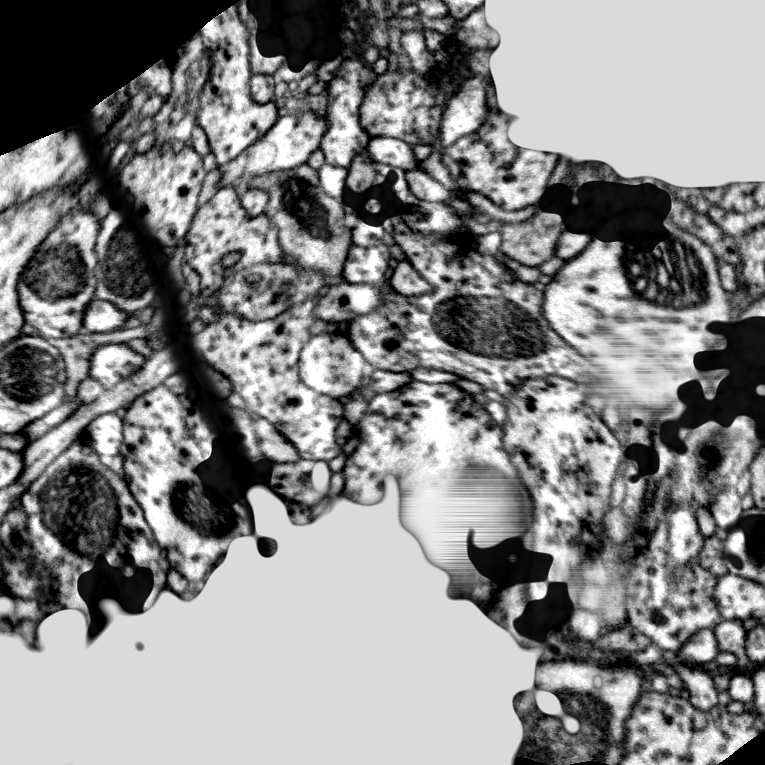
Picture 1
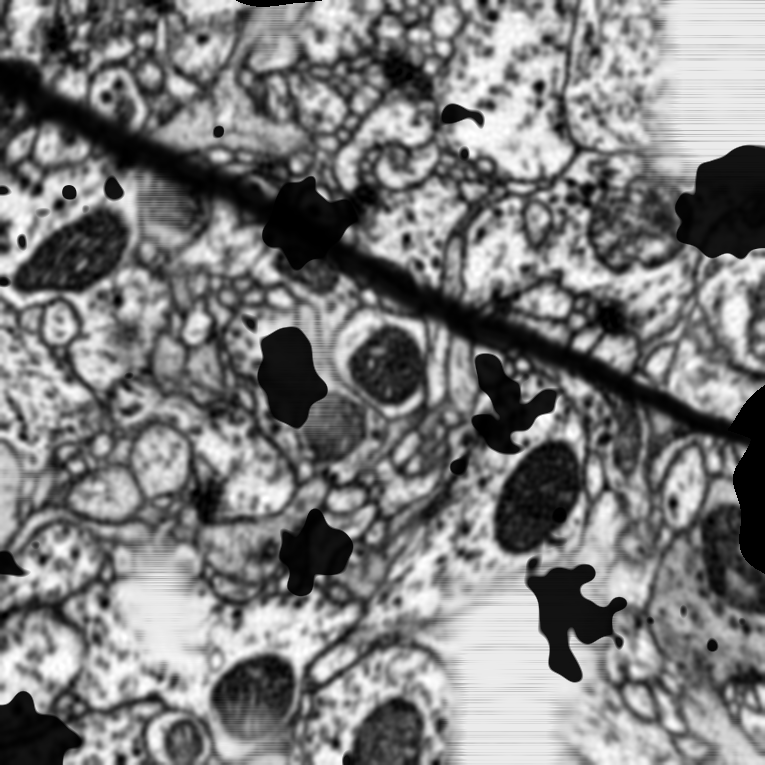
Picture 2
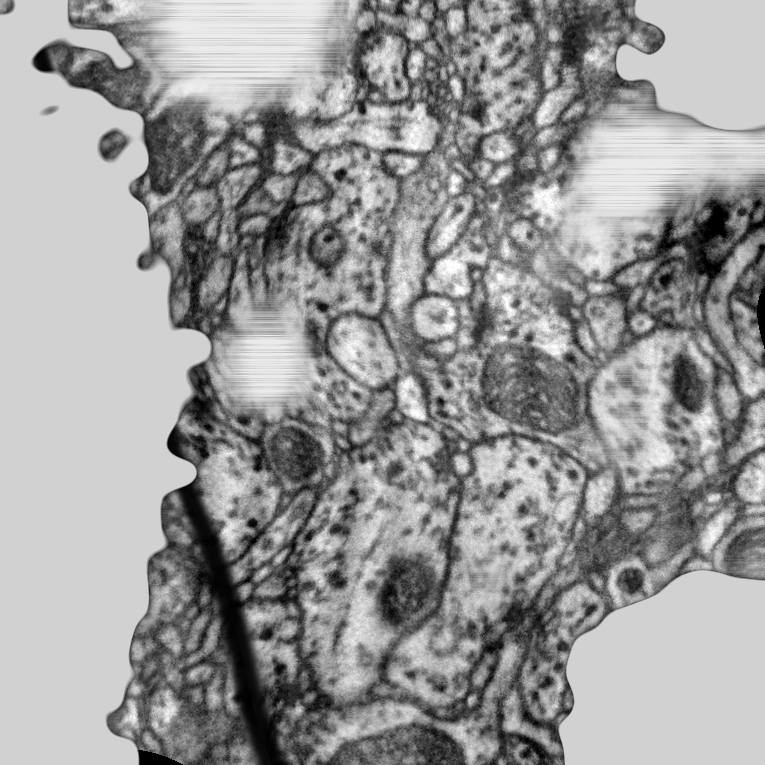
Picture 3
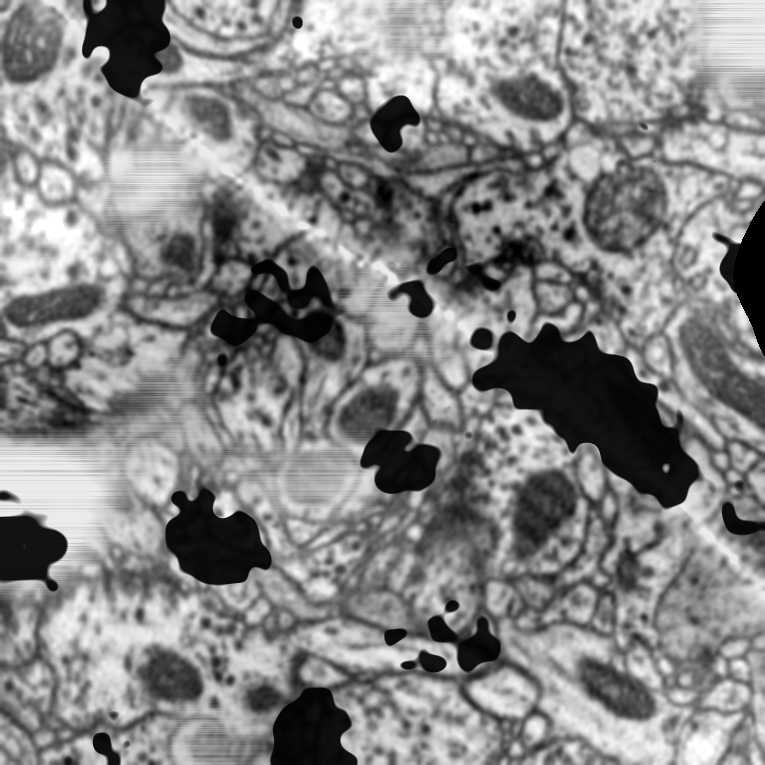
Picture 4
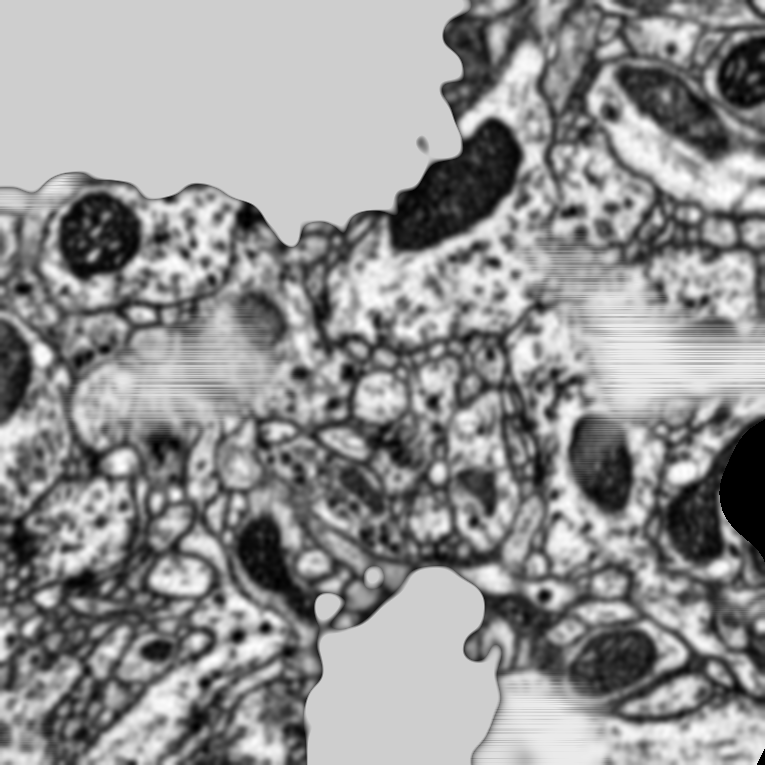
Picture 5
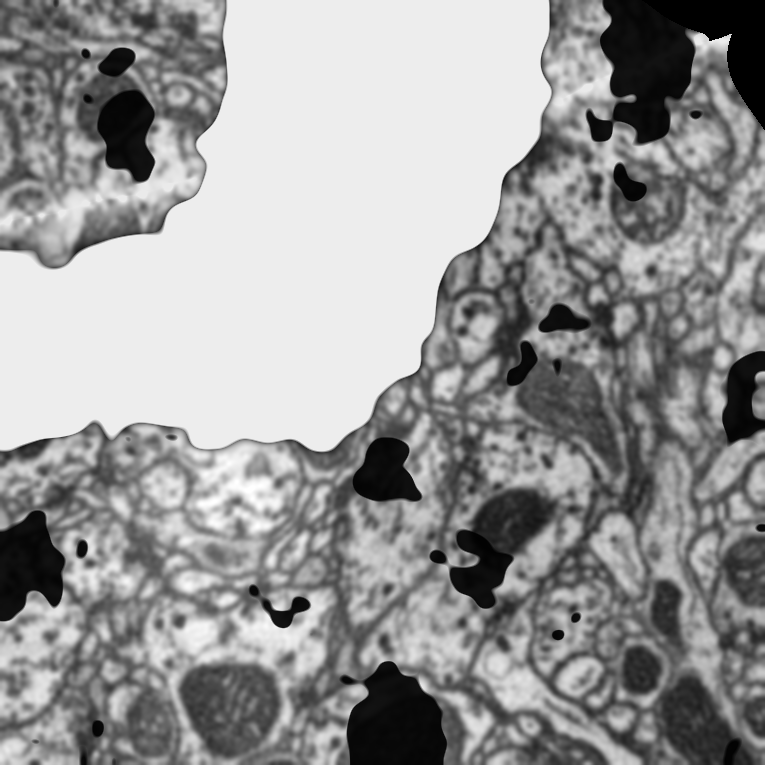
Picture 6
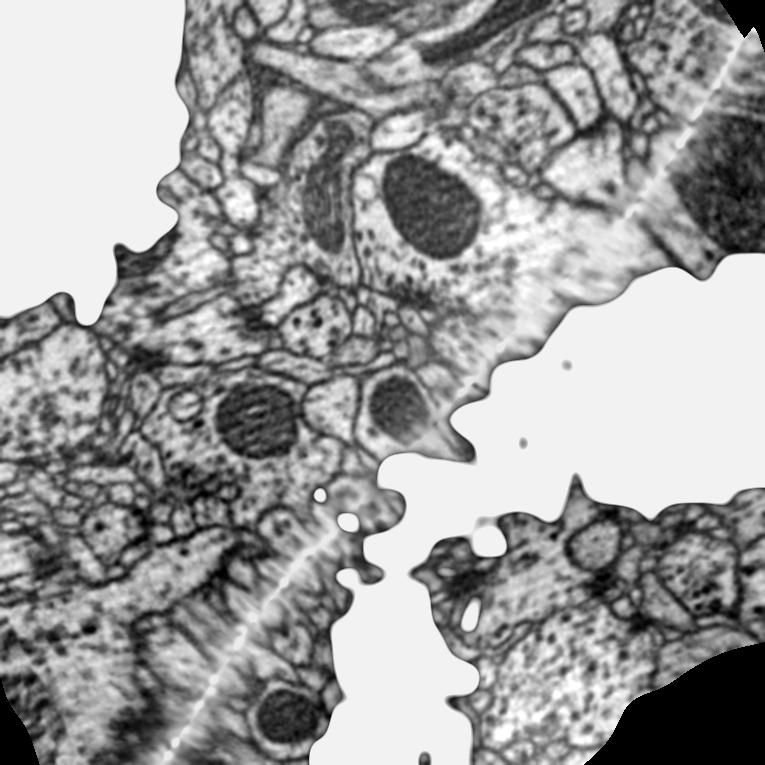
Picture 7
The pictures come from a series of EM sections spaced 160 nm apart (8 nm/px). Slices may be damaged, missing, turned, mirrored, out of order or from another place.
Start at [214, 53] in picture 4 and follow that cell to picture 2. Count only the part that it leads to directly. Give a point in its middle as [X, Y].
[276, 50]

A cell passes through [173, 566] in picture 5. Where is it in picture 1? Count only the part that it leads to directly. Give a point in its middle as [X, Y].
[289, 142]

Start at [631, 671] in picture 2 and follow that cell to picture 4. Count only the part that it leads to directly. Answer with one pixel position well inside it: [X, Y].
[645, 521]

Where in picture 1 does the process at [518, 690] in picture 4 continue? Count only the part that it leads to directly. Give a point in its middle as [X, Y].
[735, 598]

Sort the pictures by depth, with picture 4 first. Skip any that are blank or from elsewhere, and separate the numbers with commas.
4, 2, 7, 6, 3, 1, 5

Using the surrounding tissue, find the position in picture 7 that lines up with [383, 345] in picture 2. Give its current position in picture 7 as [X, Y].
[381, 416]

